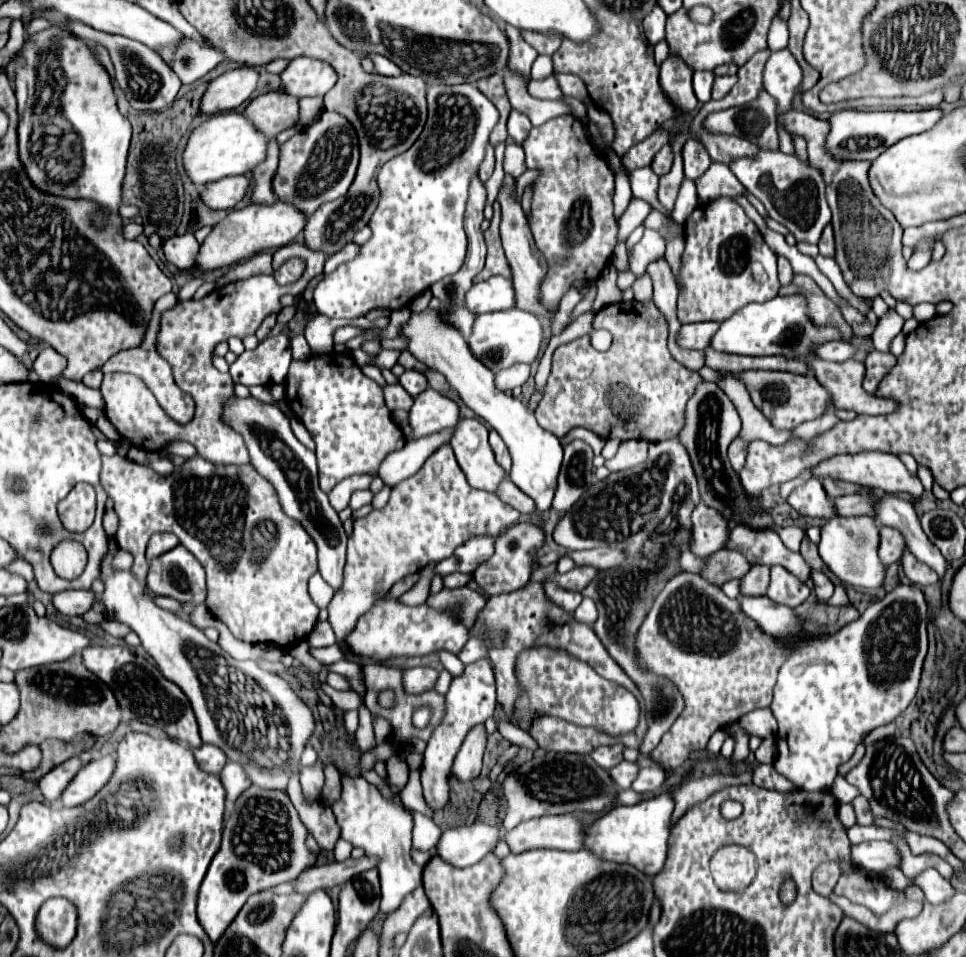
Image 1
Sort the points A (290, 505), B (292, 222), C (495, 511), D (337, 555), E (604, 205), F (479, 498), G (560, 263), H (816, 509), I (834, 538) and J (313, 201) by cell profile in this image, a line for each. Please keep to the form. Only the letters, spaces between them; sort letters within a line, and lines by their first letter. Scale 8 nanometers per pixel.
A D
B
C F
E G
H
I
J

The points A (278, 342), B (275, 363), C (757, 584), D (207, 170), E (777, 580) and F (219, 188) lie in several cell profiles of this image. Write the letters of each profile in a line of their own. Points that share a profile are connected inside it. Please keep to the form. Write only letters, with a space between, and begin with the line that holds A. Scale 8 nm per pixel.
A B
C
D
E
F

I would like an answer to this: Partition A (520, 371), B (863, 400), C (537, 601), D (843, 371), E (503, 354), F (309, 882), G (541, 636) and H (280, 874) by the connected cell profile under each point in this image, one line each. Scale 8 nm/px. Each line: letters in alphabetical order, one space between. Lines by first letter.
A
B D
C G
E
F
H

